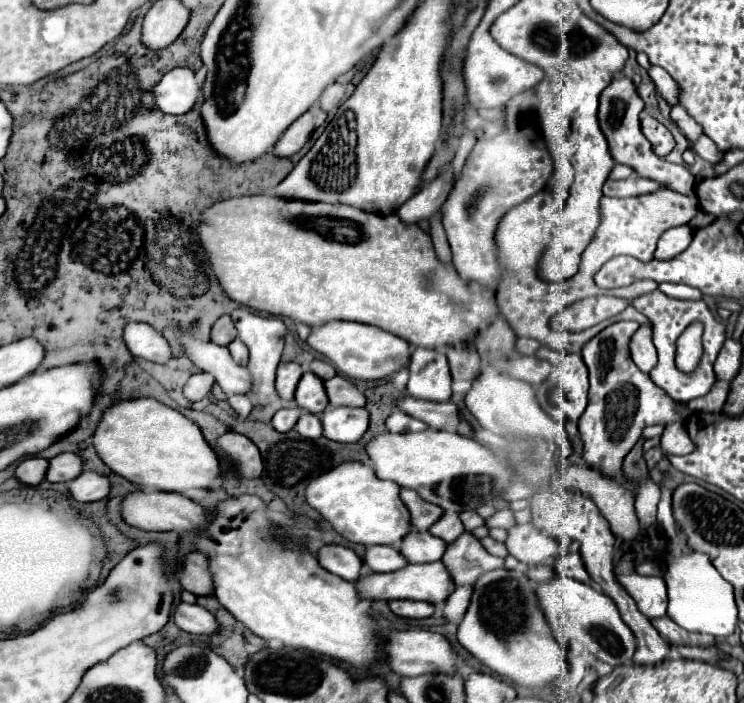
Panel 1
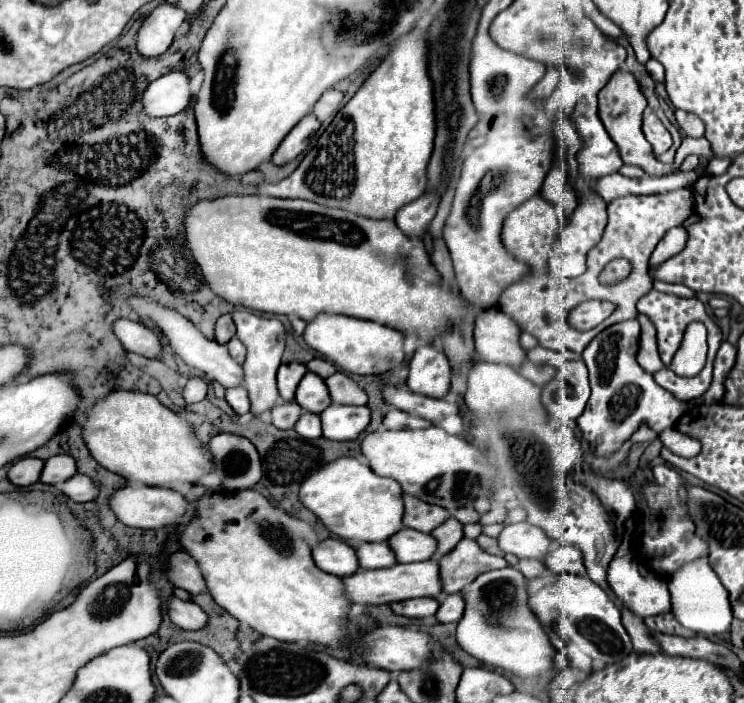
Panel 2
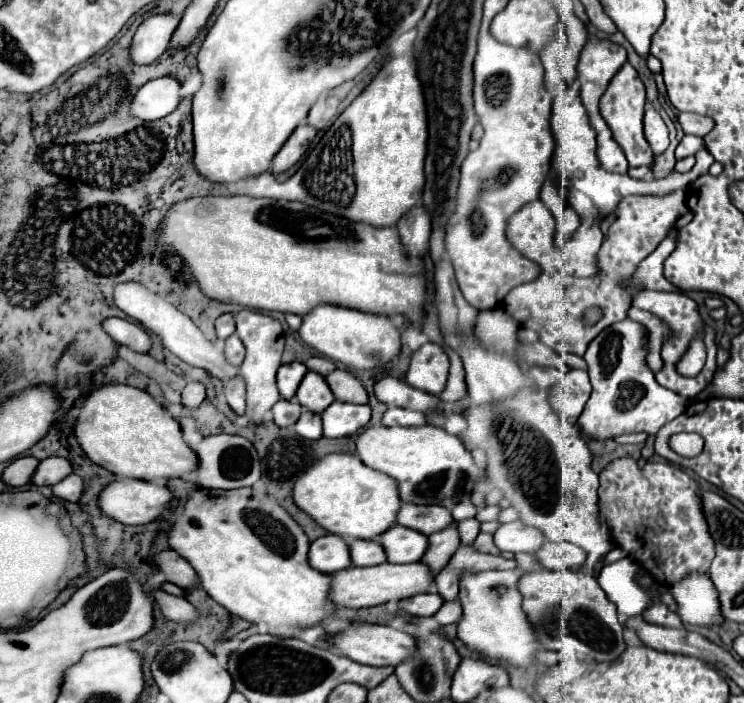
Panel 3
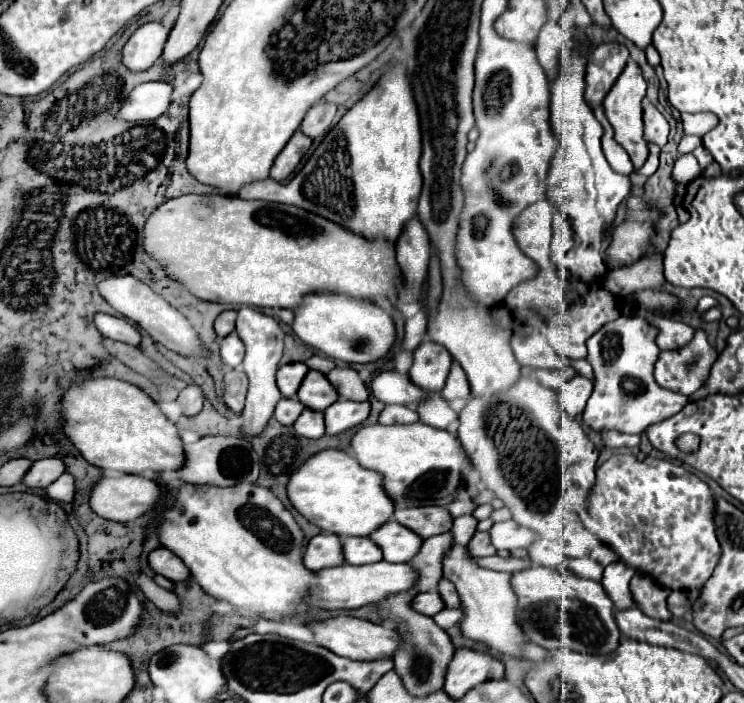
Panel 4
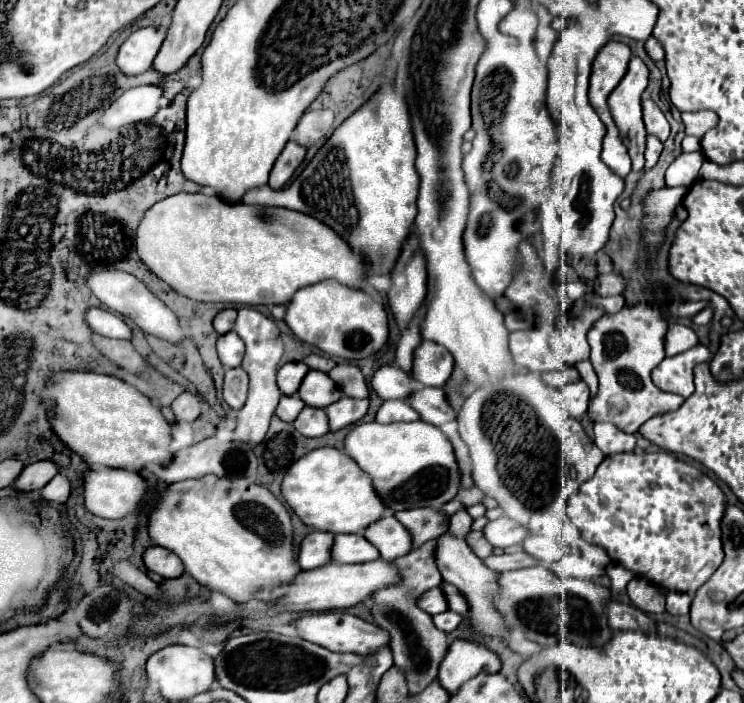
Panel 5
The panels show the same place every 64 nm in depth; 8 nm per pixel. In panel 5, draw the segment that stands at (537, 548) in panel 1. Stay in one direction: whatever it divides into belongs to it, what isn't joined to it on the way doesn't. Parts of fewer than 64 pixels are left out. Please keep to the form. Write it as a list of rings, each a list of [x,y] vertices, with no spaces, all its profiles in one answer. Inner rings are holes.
[[[508,516],[490,520],[484,526],[484,536],[492,546],[498,548],[506,548],[506,546],[518,546],[524,538],[526,538],[526,528],[516,524],[514,520],[510,520]]]

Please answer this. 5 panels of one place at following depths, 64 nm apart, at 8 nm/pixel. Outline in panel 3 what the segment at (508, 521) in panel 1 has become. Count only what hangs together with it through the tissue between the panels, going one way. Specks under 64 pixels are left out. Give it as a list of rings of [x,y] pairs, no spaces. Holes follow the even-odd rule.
[[[484,506],[484,508],[478,510],[476,520],[478,520],[478,522],[490,522],[490,520],[496,520],[498,512],[500,512],[498,506]]]

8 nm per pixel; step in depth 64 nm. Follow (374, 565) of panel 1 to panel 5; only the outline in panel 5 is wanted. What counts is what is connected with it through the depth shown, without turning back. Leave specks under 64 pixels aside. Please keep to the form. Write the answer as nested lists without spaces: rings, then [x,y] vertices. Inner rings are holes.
[[[336,534],[332,546],[332,562],[336,564],[360,564],[378,560],[380,554],[360,534]]]

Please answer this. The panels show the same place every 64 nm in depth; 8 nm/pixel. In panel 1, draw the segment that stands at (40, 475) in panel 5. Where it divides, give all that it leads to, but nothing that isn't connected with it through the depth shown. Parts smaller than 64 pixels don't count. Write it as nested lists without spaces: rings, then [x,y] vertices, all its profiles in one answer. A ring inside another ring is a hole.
[[[68,452],[68,454],[60,454],[60,456],[50,460],[46,480],[48,482],[68,482],[80,474],[82,474],[80,456]]]

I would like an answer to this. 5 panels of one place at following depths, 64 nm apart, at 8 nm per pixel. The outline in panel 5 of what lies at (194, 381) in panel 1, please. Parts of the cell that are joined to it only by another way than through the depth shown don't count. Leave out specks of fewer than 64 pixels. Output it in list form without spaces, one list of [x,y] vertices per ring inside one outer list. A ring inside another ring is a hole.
[[[182,392],[170,406],[174,422],[194,422],[200,416],[200,400],[192,392]]]

